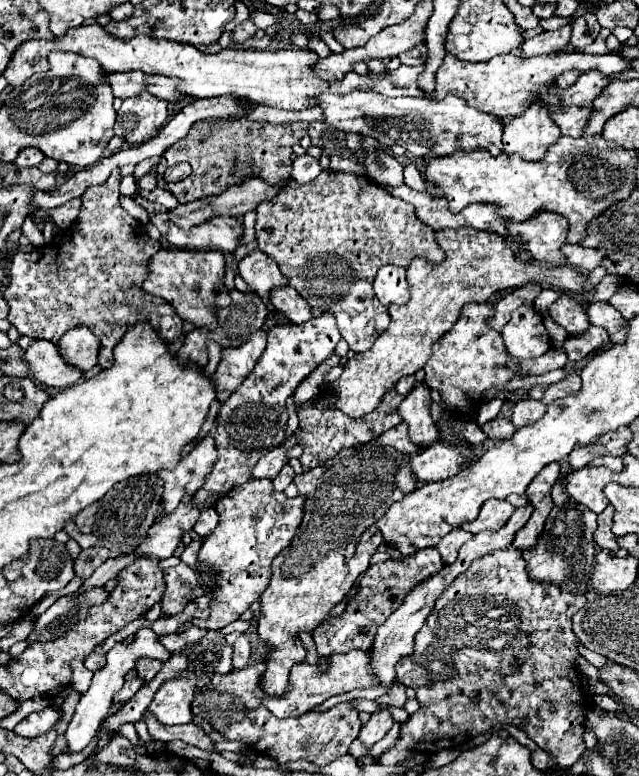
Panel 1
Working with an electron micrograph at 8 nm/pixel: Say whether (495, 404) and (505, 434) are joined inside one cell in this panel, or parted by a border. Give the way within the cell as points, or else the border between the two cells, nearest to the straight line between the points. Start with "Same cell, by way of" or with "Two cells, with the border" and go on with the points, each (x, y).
Two cells, with the border (481, 427), (484, 426), (486, 423), (492, 421), (492, 419), (495, 419), (497, 416), (502, 414)

